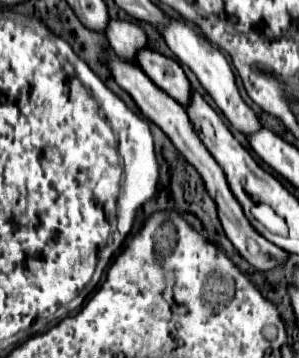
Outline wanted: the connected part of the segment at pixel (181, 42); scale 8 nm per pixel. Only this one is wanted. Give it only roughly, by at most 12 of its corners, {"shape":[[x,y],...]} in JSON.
{"shape":[[169,18],[171,52],[191,68],[229,124],[249,136],[263,126],[245,104],[219,48]]}

